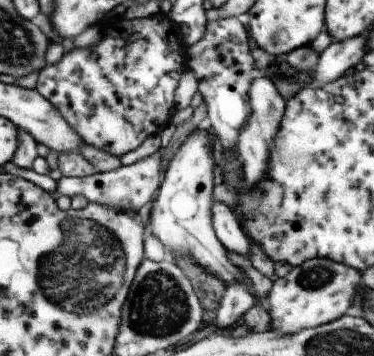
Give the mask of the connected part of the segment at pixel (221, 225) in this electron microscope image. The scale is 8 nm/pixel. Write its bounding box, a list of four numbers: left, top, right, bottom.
[211,203,251,256]

